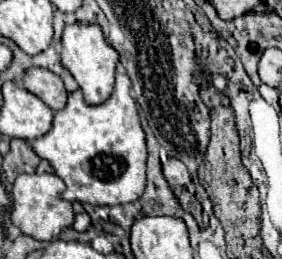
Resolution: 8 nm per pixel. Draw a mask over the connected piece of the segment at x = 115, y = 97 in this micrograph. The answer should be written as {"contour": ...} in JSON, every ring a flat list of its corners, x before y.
{"contour":[[116,71,114,93,100,105,86,103,80,89,70,93,66,107,56,111,52,129,30,143,42,159,52,163,58,177,66,183,64,199,92,205,126,205,142,197,148,153,136,101,130,91,130,77]]}

